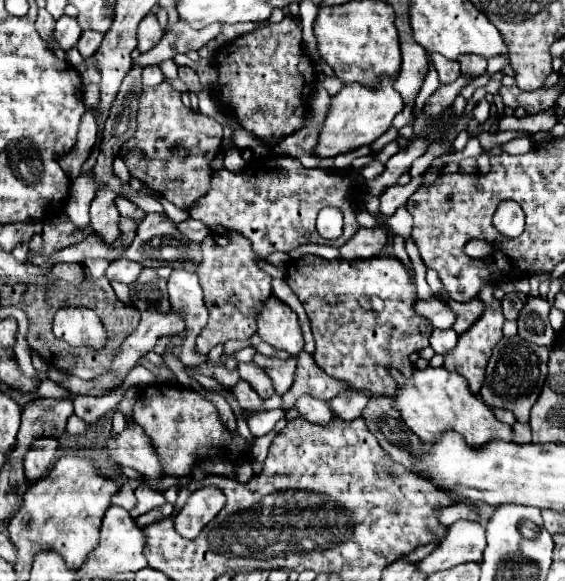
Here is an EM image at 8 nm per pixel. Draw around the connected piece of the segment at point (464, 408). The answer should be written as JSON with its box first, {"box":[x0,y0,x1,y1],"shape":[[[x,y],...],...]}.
{"box":[390,367,512,445],"shape":[[[444,367],[434,369],[414,369],[412,377],[404,377],[396,369],[390,369],[392,379],[398,385],[394,395],[394,407],[400,411],[402,421],[422,439],[422,443],[432,441],[434,433],[442,433],[442,429],[454,429],[470,441],[470,445],[484,445],[492,437],[510,441],[512,429],[506,423],[500,423],[488,405],[470,393],[466,379],[454,371],[446,371]]]}

